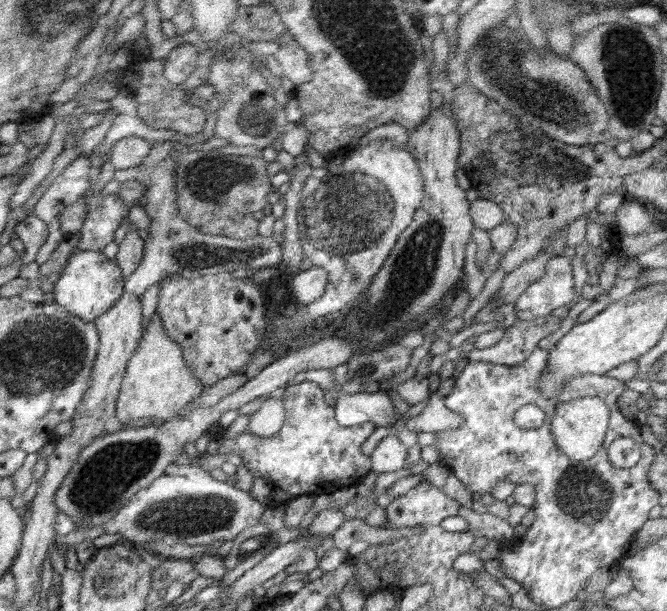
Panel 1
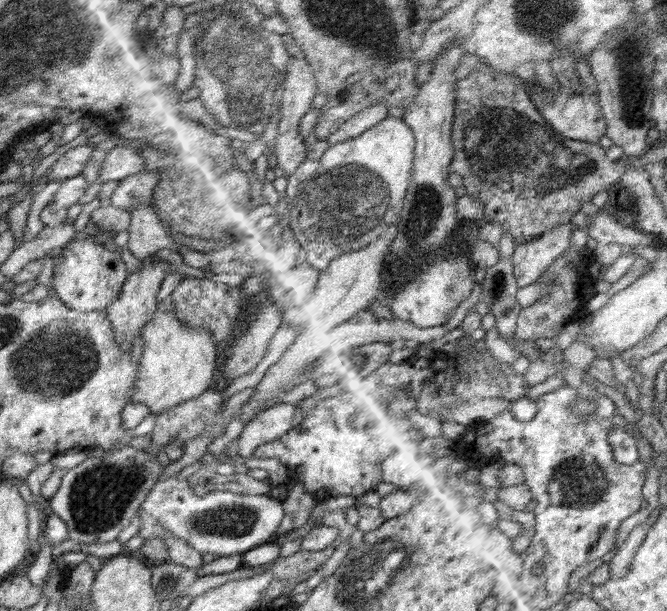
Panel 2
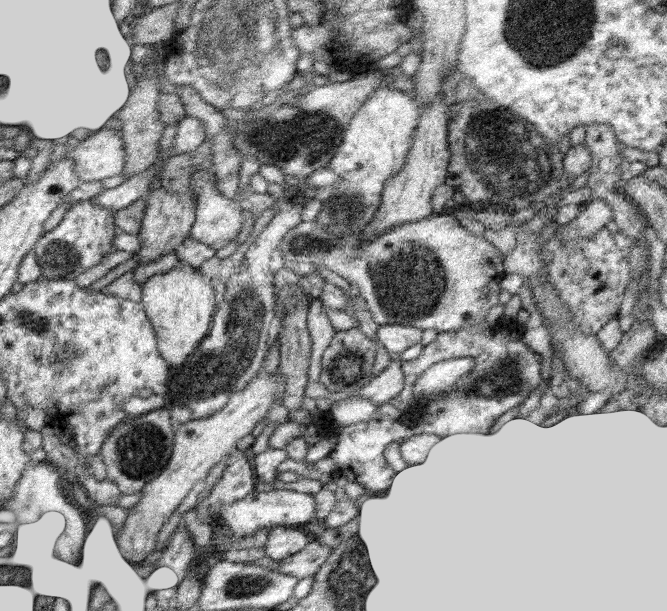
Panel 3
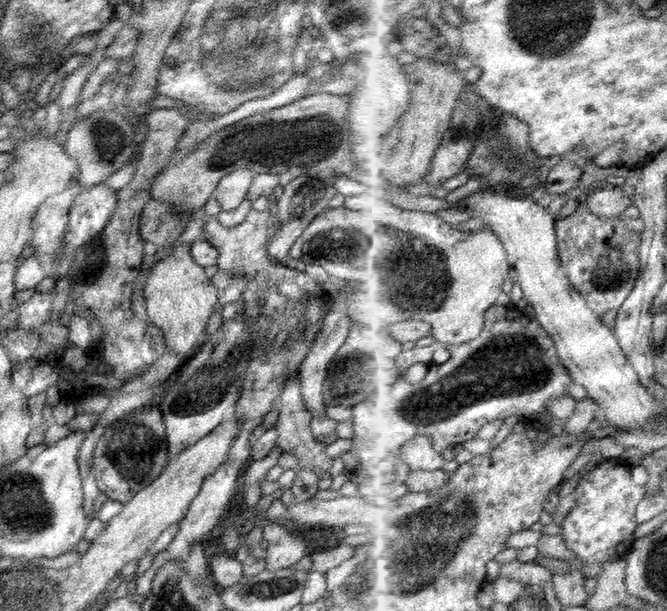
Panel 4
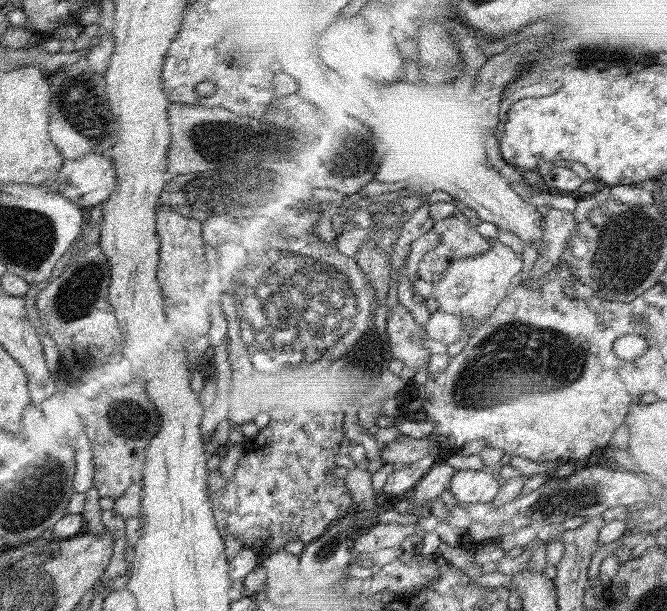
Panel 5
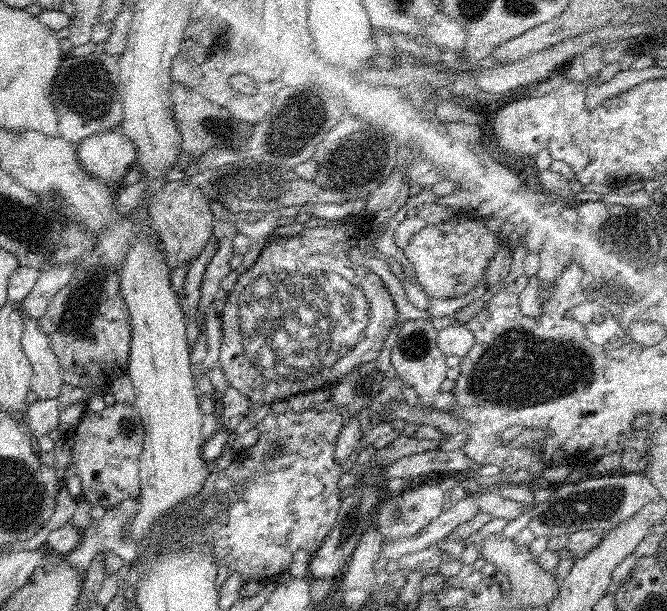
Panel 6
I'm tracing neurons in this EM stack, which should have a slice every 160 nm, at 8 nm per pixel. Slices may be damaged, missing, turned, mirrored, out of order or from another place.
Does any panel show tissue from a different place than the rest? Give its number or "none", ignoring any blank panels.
none

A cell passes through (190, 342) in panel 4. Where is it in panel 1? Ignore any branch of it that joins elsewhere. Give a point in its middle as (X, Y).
(158, 386)

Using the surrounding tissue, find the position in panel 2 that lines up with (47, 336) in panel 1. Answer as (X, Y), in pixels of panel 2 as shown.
(52, 343)

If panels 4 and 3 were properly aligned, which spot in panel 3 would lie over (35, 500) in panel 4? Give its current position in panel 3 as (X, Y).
(35, 494)

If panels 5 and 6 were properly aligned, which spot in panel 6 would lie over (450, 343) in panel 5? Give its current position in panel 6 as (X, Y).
(450, 354)

